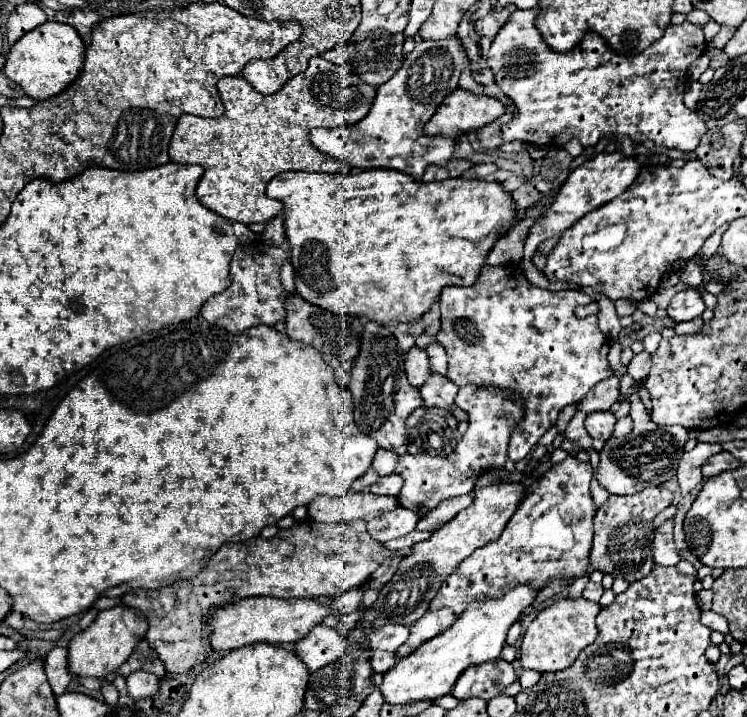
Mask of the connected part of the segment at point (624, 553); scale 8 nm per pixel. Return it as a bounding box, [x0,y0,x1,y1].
[590,486,674,584]

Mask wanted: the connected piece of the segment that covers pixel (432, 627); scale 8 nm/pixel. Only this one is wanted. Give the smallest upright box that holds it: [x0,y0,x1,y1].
[398,608,456,658]

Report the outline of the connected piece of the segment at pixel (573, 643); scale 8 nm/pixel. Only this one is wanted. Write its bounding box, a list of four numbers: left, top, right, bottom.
[520,598,600,672]

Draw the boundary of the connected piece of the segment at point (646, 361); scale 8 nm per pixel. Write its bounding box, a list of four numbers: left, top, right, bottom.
[628,352,652,380]

